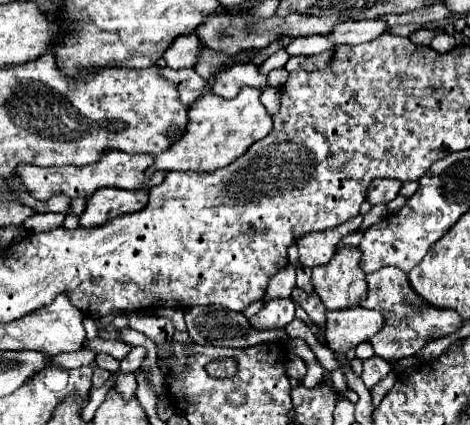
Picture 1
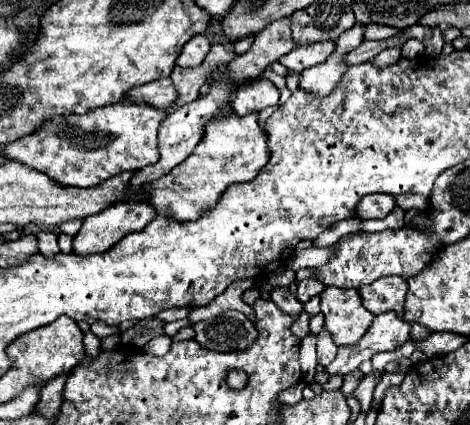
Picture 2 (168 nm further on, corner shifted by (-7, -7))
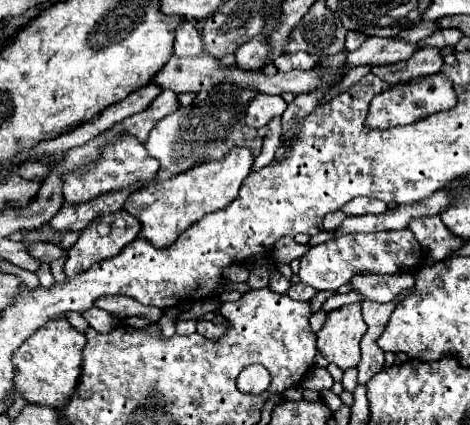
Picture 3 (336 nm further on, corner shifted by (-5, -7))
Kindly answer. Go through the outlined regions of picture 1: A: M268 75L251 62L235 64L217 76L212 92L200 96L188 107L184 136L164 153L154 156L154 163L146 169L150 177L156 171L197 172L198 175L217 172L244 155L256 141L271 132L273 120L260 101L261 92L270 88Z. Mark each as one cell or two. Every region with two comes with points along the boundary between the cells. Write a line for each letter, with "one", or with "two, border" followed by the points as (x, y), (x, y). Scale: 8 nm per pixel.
A: two, border (262, 91), (254, 87), (244, 87), (234, 97), (227, 99), (212, 92)

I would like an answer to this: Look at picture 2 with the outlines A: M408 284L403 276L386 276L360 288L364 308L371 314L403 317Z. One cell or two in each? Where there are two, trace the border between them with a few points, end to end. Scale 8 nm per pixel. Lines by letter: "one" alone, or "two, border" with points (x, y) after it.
A: one

